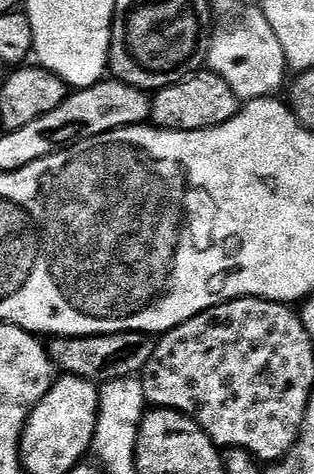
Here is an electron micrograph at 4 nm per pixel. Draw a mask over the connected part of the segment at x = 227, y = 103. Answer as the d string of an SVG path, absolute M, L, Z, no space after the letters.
M203 70L187 76L179 84L157 89L150 102L150 120L153 127L161 128L163 132L191 132L228 122L238 113L239 107L240 101L228 83L214 72Z

